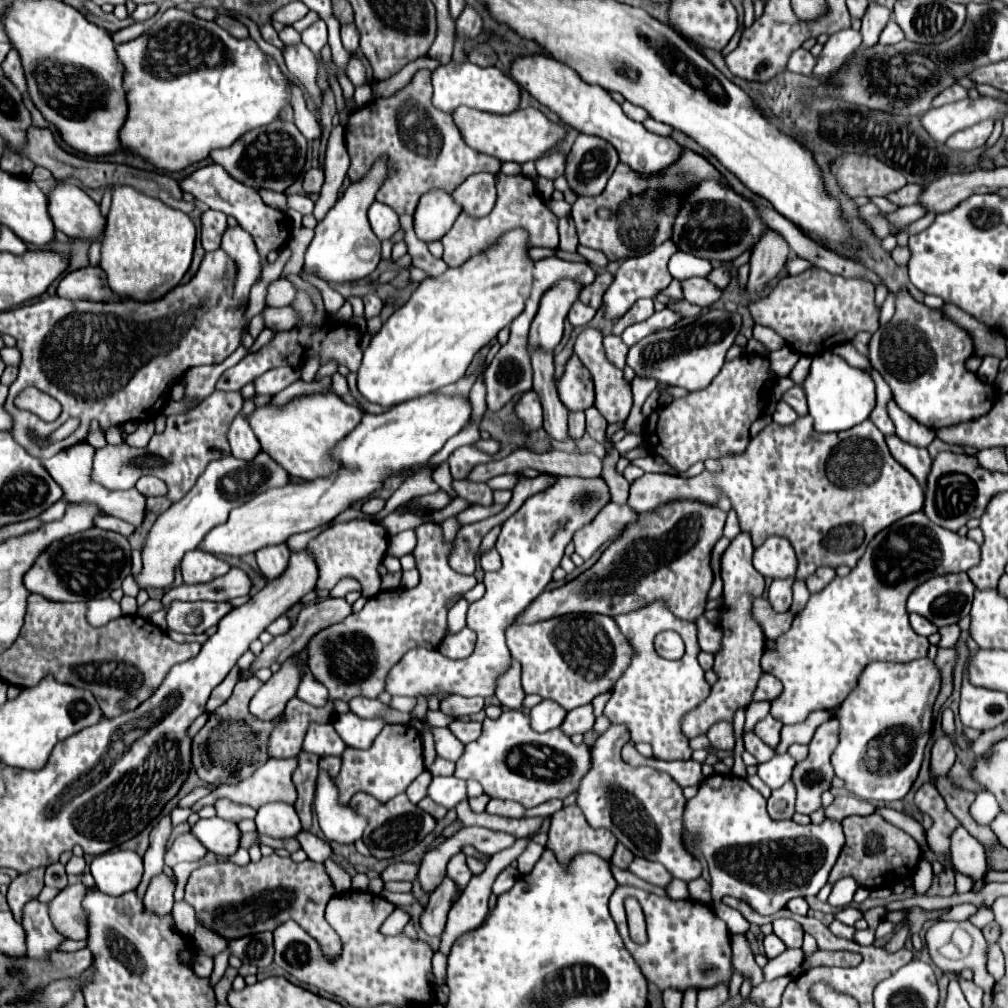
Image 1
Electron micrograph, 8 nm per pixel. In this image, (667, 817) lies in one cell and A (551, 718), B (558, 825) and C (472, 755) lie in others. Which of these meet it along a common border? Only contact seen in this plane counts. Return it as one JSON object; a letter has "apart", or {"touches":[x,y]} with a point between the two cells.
{"A":"apart","B":{"touches":[595,827]},"C":{"touches":[586,772]}}

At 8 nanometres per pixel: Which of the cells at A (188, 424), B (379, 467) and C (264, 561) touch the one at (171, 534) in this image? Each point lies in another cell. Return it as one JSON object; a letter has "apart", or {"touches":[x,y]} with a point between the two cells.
{"A":{"touches":[200,475]},"B":{"touches":[237,507]},"C":"apart"}

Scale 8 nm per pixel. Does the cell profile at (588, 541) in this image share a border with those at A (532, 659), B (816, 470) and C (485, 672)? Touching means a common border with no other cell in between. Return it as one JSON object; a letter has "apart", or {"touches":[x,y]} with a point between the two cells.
{"A":"apart","B":{"touches":[631,508]},"C":{"touches":[591,521]}}

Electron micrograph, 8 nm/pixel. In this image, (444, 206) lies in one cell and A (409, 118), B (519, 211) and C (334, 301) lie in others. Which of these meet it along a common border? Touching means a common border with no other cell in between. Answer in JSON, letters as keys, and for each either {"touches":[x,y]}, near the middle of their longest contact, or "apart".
{"A":{"touches":[429,191]},"B":{"touches":[452,226]},"C":"apart"}

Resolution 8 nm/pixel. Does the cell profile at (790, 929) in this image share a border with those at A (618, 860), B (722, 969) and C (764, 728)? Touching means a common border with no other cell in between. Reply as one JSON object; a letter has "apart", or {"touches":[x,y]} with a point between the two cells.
{"A":"apart","B":"apart","C":"apart"}

